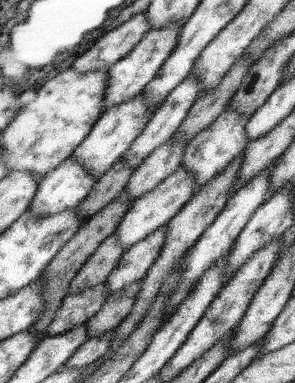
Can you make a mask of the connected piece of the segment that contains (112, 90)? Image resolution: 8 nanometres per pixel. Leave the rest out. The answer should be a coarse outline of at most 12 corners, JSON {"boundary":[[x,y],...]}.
{"boundary":[[184,22],[151,30],[110,67],[104,111],[136,98],[178,45]]}

